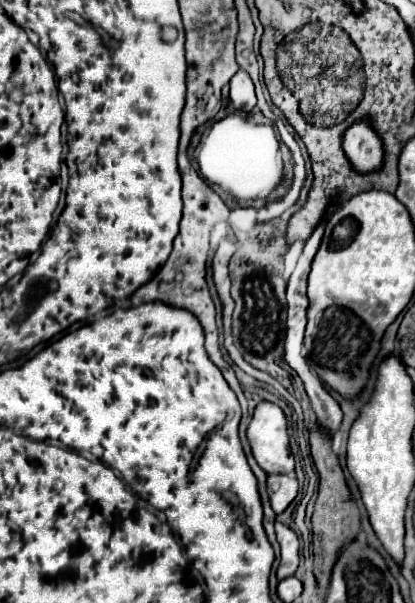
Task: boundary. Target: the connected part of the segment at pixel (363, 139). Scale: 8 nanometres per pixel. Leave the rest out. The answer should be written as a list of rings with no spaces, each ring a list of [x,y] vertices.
[[[368,117],[356,119],[342,137],[342,149],[350,167],[358,175],[374,173],[384,165],[384,143],[382,135],[372,127]]]

